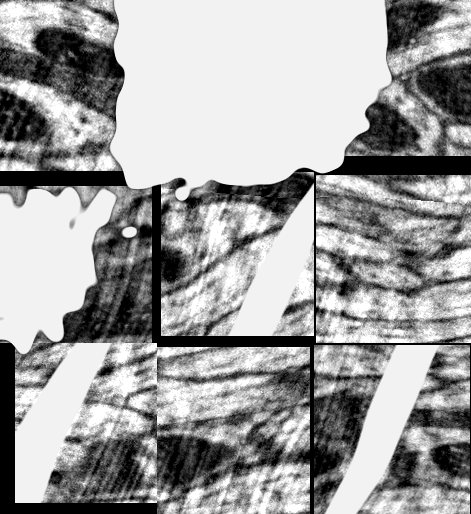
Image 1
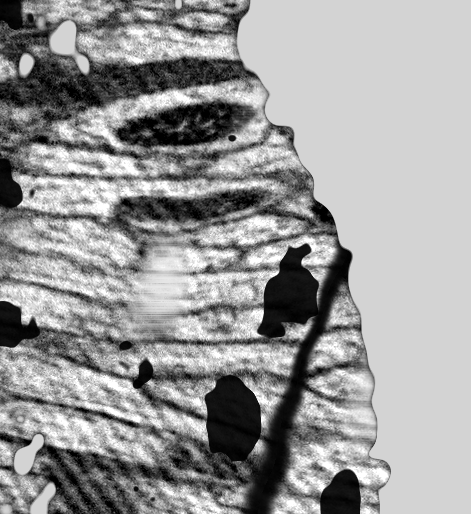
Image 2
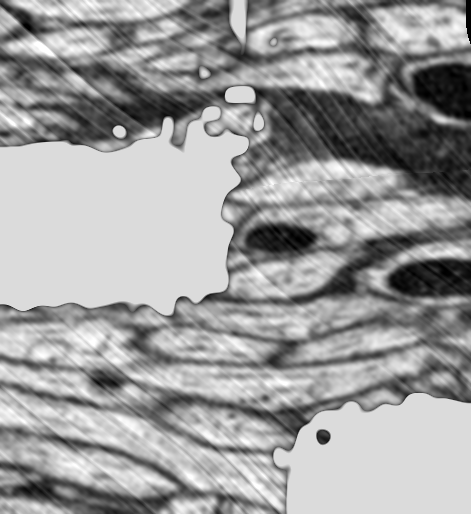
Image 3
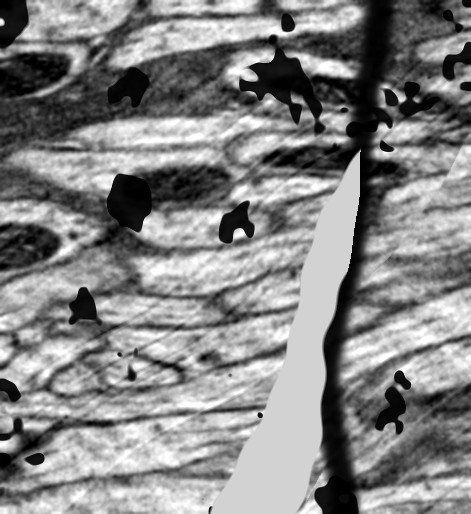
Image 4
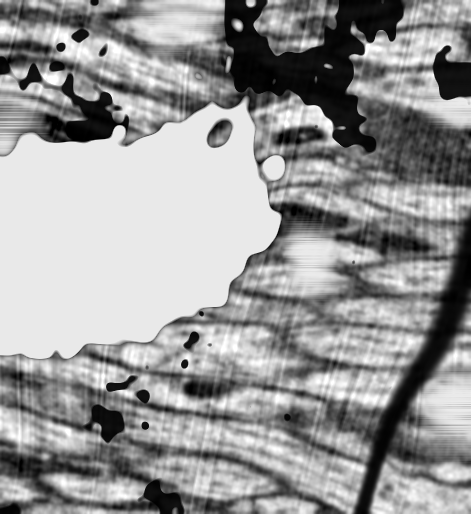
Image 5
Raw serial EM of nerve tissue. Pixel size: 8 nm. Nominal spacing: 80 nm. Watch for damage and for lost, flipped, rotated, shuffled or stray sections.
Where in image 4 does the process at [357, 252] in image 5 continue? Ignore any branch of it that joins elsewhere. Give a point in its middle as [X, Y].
[257, 193]

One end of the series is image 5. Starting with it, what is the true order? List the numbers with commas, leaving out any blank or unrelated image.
5, 3, 4, 2, 1

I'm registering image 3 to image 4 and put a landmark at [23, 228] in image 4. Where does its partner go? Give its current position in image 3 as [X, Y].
[416, 264]

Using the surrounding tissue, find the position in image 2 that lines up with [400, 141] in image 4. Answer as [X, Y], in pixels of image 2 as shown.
[109, 174]

